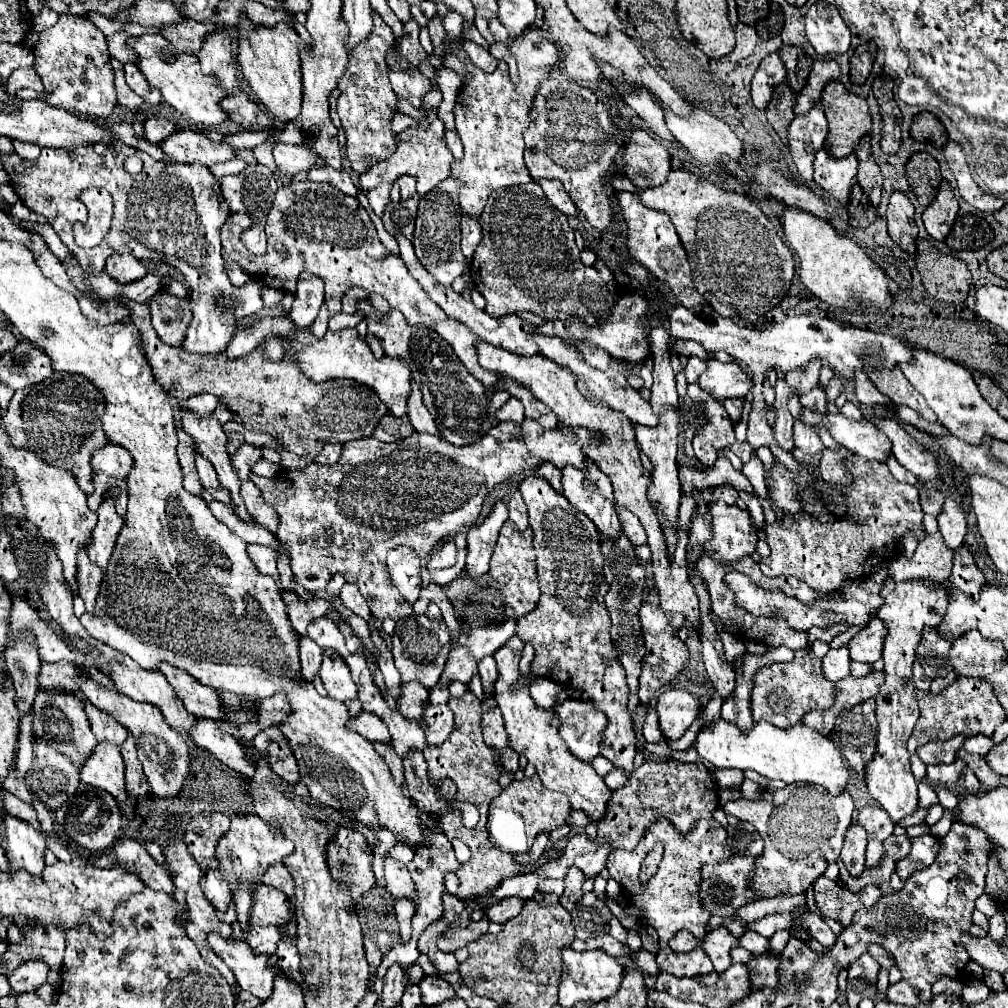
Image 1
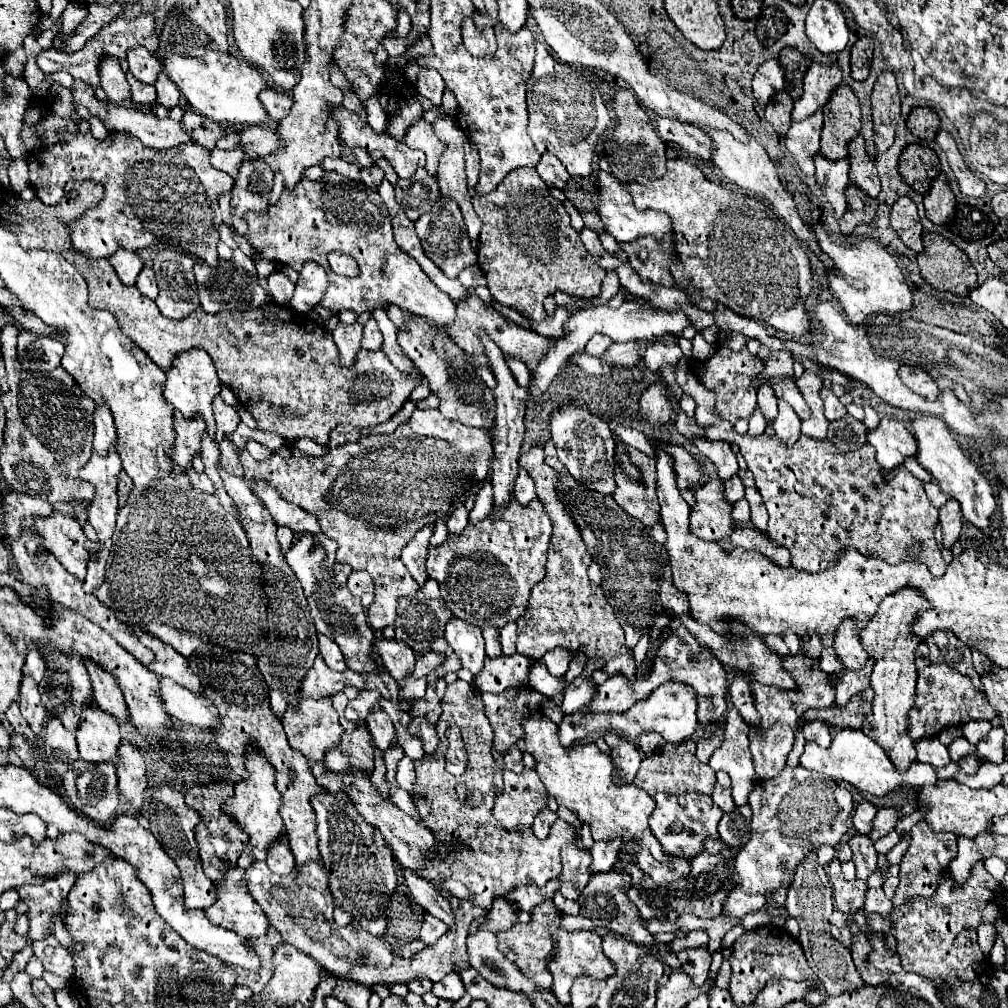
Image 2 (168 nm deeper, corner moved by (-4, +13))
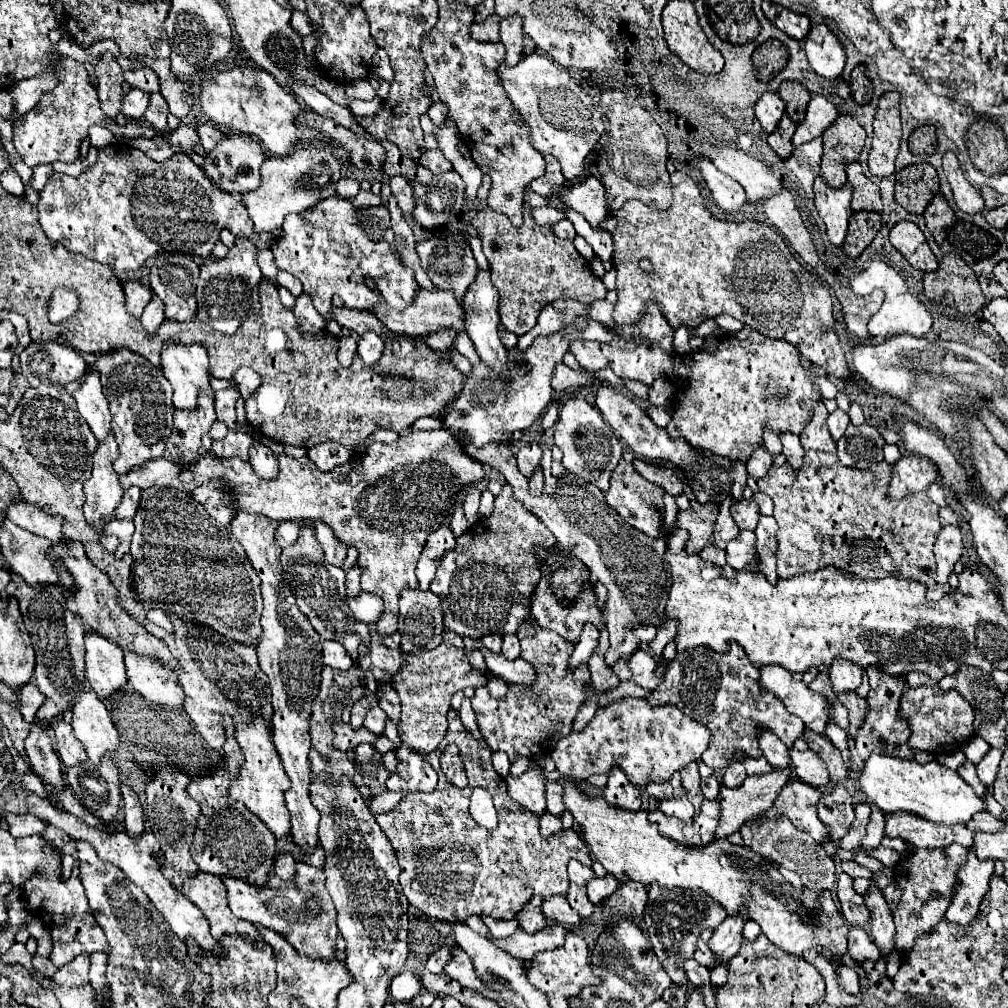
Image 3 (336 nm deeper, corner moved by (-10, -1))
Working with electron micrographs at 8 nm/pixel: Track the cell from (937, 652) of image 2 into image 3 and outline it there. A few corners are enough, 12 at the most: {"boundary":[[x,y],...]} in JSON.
{"boundary":[[960,665],[942,689],[974,707],[976,735],[1004,749],[1004,695],[990,673]]}

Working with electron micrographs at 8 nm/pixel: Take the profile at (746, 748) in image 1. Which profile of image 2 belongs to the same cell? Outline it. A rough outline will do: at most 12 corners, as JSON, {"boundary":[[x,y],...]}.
{"boundary":[[840,729],[828,749],[806,743],[800,765],[884,797],[938,783],[932,765],[902,773],[862,731]]}

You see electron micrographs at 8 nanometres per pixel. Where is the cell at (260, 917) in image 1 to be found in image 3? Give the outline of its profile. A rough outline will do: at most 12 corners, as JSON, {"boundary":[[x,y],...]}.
{"boundary":[[198,873],[180,891],[206,915],[216,941],[224,935],[262,939],[226,907],[218,875]]}

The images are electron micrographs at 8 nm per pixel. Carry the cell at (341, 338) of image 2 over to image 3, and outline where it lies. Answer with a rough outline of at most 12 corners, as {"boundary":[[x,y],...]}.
{"boundary":[[352,337],[340,339],[338,359],[350,367],[356,355],[356,341]]}

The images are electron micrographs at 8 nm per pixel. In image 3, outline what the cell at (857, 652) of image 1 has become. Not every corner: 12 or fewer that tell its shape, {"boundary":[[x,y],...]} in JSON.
{"boundary":[[834,659],[834,693],[856,691],[864,669],[848,659]]}

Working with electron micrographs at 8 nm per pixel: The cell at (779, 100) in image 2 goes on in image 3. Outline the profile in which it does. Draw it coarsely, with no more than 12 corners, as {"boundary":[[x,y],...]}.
{"boundary":[[784,115],[768,135],[768,145],[790,157],[796,123]]}

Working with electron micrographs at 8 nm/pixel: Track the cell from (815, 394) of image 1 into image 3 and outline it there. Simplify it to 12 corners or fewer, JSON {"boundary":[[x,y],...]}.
{"boundary":[[842,409],[828,415],[828,429],[836,441],[844,435],[850,417]]}

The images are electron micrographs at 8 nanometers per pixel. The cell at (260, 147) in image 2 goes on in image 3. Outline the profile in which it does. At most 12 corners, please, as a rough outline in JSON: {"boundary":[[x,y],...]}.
{"boundary":[[228,133],[204,173],[224,191],[260,185],[266,159],[254,135]]}

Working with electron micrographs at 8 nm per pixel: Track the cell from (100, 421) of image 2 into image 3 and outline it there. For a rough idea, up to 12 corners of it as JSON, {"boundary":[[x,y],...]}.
{"boundary":[[98,373],[74,391],[80,415],[102,443],[112,433]]}

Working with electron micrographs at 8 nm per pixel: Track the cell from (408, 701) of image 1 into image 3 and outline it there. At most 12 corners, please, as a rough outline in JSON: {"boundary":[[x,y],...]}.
{"boundary":[[380,639],[360,647],[358,667],[390,683],[404,665],[400,649]]}

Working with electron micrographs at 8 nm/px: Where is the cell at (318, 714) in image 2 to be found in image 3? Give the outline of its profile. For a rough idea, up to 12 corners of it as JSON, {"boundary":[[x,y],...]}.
{"boundary":[[336,719],[334,747],[344,753],[360,743],[374,743],[364,727],[352,729]]}

